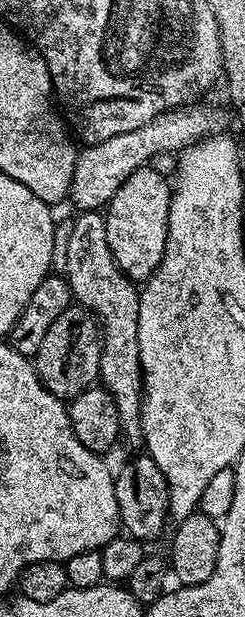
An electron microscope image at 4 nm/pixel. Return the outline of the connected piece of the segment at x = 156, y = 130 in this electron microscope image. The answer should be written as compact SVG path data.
M190 104L185 108L177 108L167 114L160 114L154 120L150 120L150 124L134 132L122 132L122 136L110 136L110 140L85 145L77 153L74 176L68 189L70 202L77 206L75 209L80 212L103 211L114 196L114 192L122 188L124 181L135 170L142 169L143 166L149 165L161 156L168 156L164 154L175 155L193 142L225 129L224 118L214 107L196 105Z

